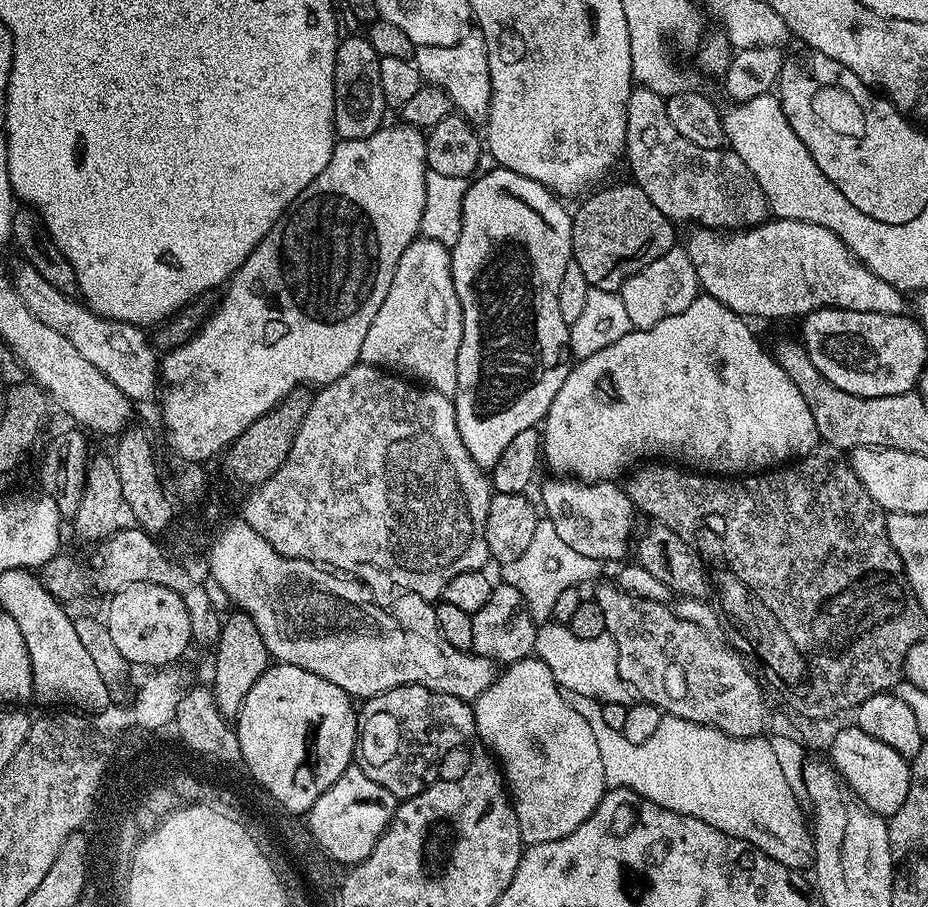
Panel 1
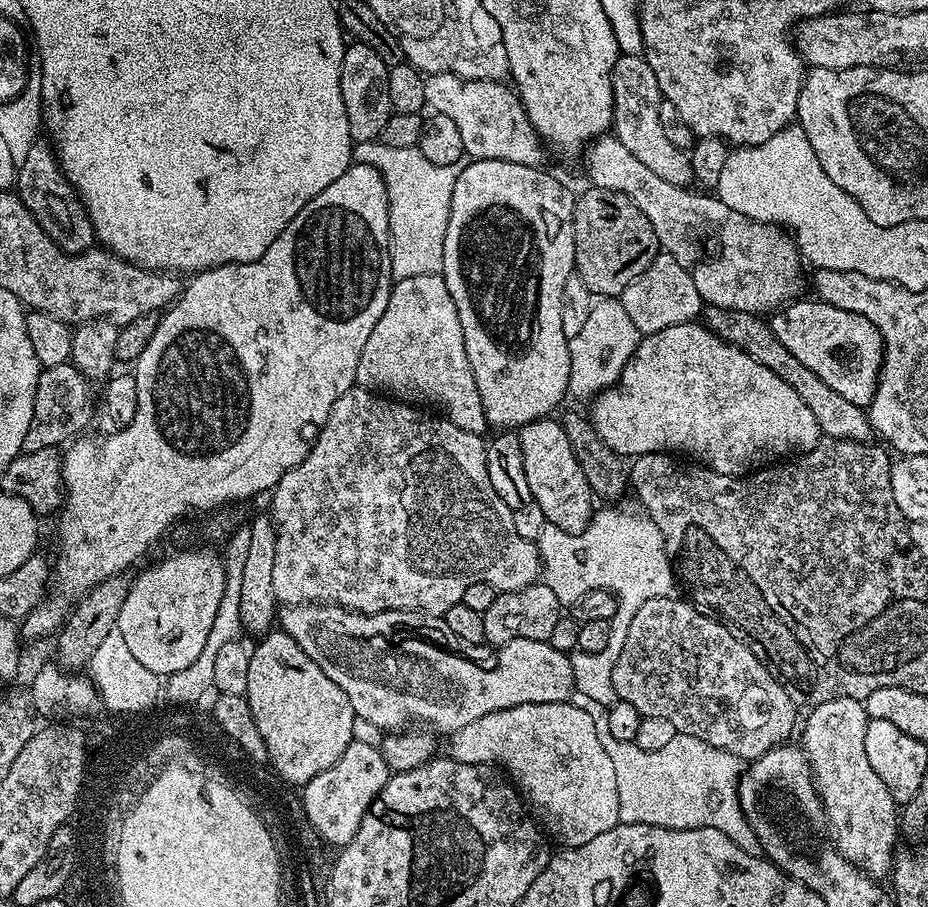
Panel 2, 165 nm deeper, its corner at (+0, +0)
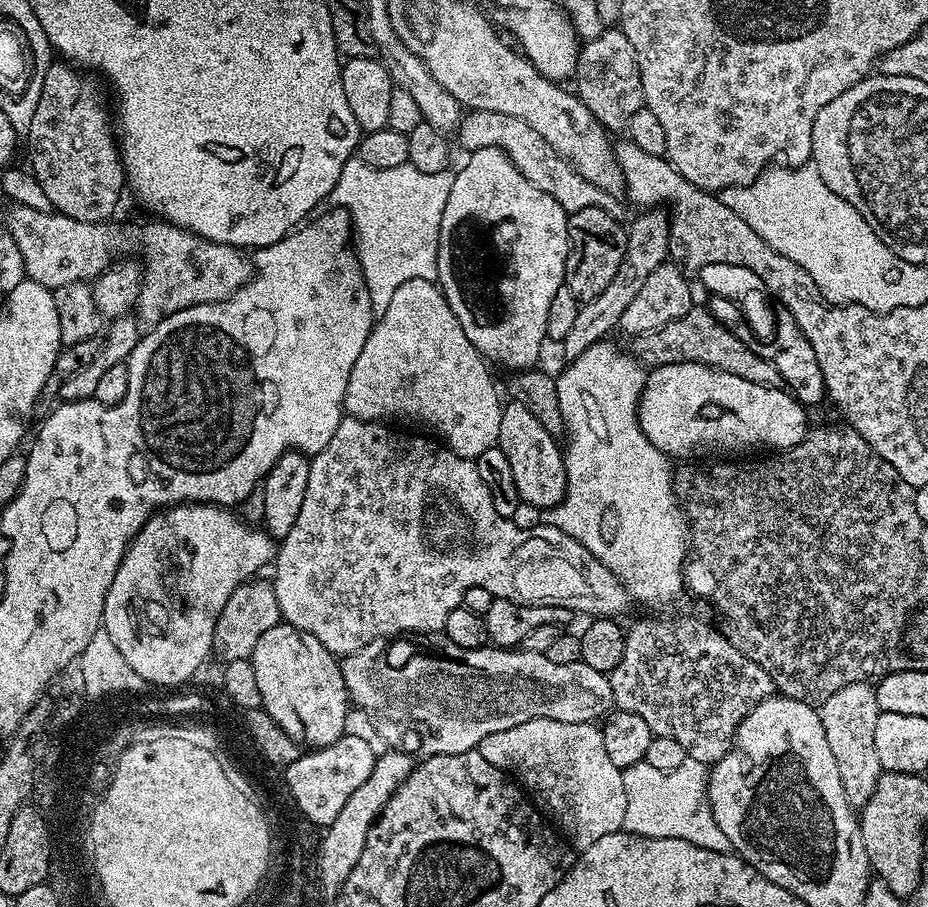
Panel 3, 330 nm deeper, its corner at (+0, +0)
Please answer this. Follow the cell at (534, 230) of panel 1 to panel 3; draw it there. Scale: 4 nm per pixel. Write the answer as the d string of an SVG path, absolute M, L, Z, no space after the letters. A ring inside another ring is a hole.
M477 148L471 153L472 156L464 165L460 172L454 175L454 186L450 186L450 198L446 198L446 210L442 210L442 226L440 227L440 241L438 242L438 274L436 280L445 298L450 302L450 310L462 322L462 330L466 330L466 338L474 342L477 350L484 355L485 360L493 365L501 364L504 368L514 368L510 370L528 370L540 356L544 344L548 340L548 327L546 320L550 314L550 302L558 290L565 287L564 271L566 270L569 242L567 234L567 222L569 213L564 211L564 207L550 194L538 190L520 171L510 162L510 158L502 150L497 148Z

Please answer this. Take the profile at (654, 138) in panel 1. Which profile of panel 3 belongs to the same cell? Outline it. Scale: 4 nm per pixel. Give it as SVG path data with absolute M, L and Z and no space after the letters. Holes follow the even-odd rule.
M617 30L600 32L581 47L574 83L580 101L609 133L623 133L630 118L634 118L634 114L642 106L642 74L636 61L634 46L630 46L628 39Z

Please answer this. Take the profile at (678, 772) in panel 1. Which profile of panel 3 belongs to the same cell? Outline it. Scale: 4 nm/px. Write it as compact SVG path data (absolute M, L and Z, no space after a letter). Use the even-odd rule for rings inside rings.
M688 759L676 770L663 772L646 763L623 769L626 786L626 818L623 831L650 838L682 838L715 852L729 851L726 834L714 822L708 807L709 765Z

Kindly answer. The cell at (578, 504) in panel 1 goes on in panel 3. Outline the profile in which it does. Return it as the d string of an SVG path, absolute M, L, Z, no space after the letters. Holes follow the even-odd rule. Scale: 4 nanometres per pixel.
M508 402L503 405L503 410L498 447L504 451L506 458L510 458L510 470L514 470L514 482L521 501L541 510L556 507L568 493L564 453L561 445L556 445L559 444L557 437L549 434L526 406Z

